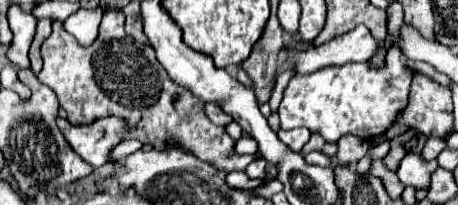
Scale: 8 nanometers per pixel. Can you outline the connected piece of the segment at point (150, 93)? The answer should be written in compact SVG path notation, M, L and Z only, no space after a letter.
M103 16L97 40L91 46L81 46L75 36L71 36L65 28L63 22L53 18L53 32L51 36L43 42L41 54L43 54L43 68L39 72L39 80L53 88L59 96L61 108L67 112L71 124L91 124L93 120L105 118L105 116L125 116L129 124L133 124L133 132L125 136L137 138L143 144L151 144L153 148L165 148L165 142L169 138L177 138L179 146L185 146L189 152L195 156L201 156L201 160L209 160L211 164L217 164L223 172L231 170L245 170L247 164L253 160L261 158L261 154L251 154L251 156L237 156L235 154L235 140L225 132L225 126L215 126L207 116L205 116L205 100L199 96L193 96L189 88L175 84L165 68L161 68L161 62L155 56L155 50L151 46L137 44L123 28L125 16Z

